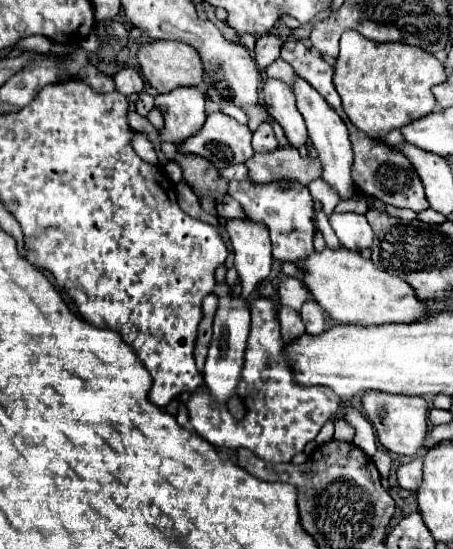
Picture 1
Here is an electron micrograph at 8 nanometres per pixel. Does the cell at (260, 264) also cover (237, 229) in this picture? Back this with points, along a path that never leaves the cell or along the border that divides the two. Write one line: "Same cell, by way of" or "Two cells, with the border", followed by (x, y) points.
Same cell, by way of (260, 258)

